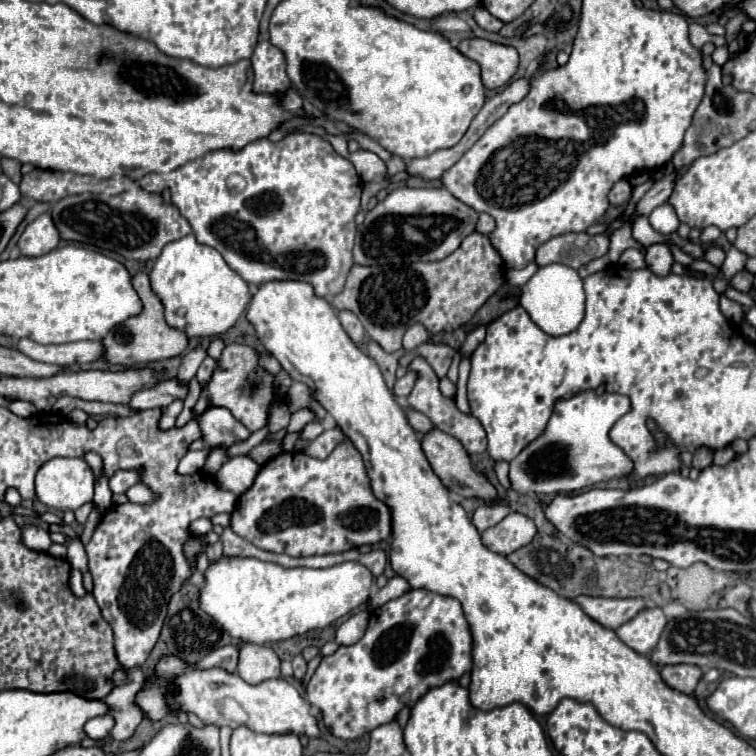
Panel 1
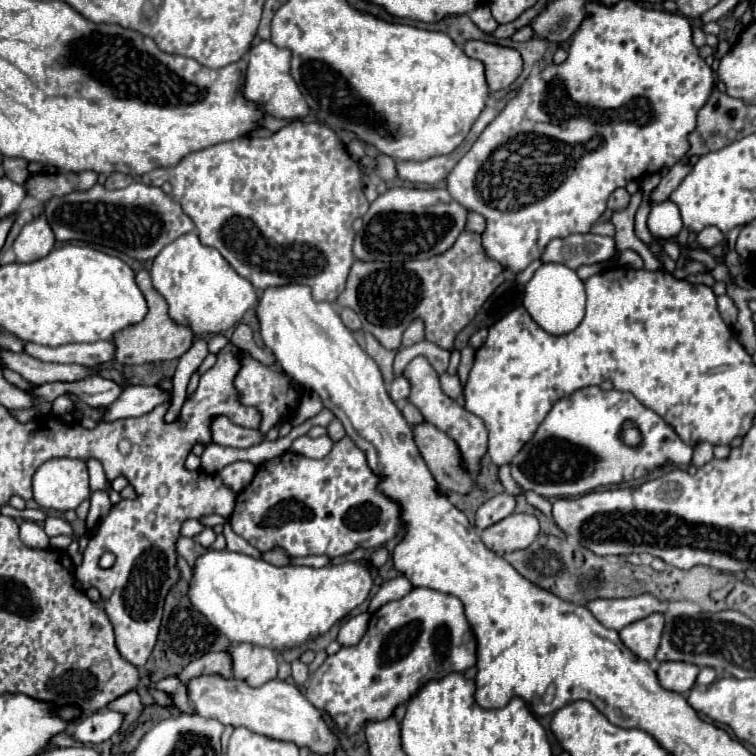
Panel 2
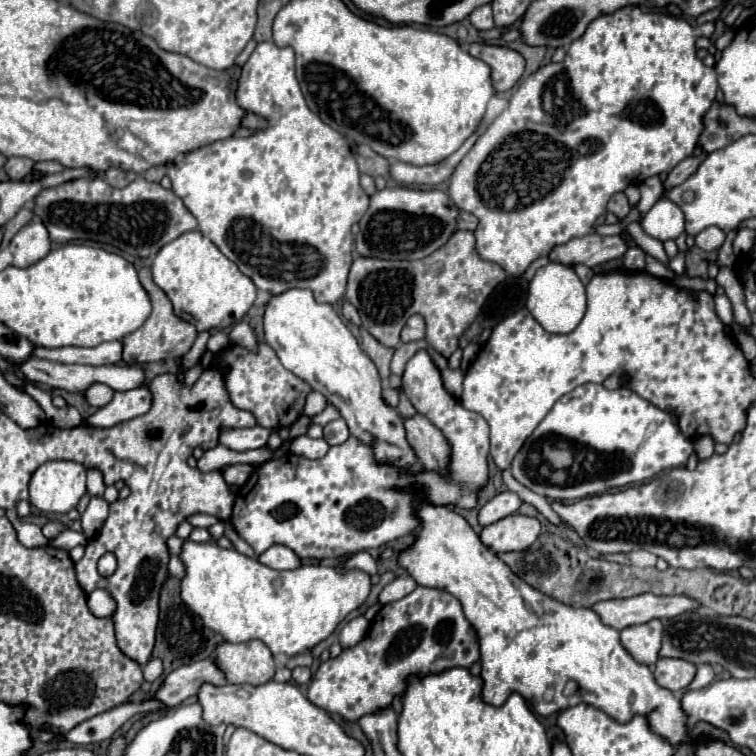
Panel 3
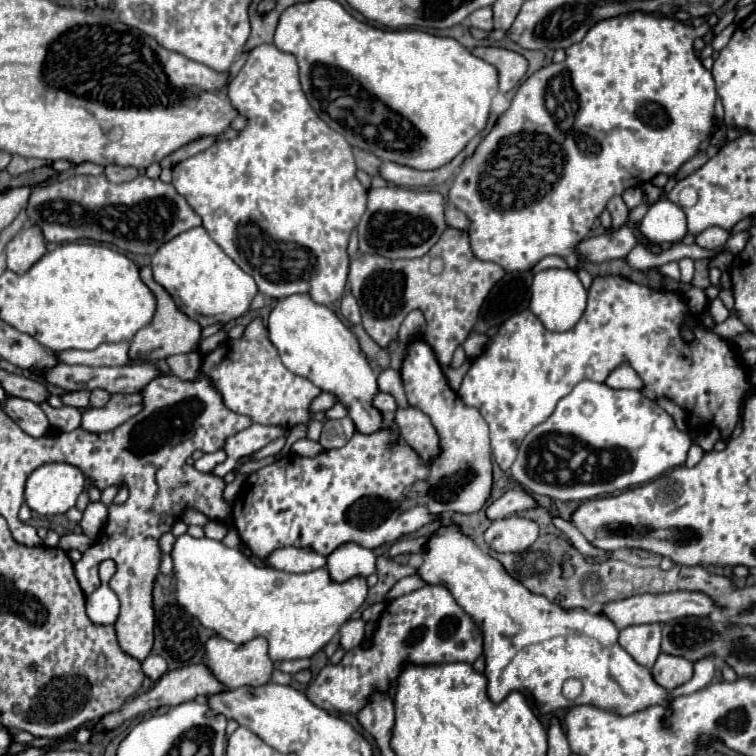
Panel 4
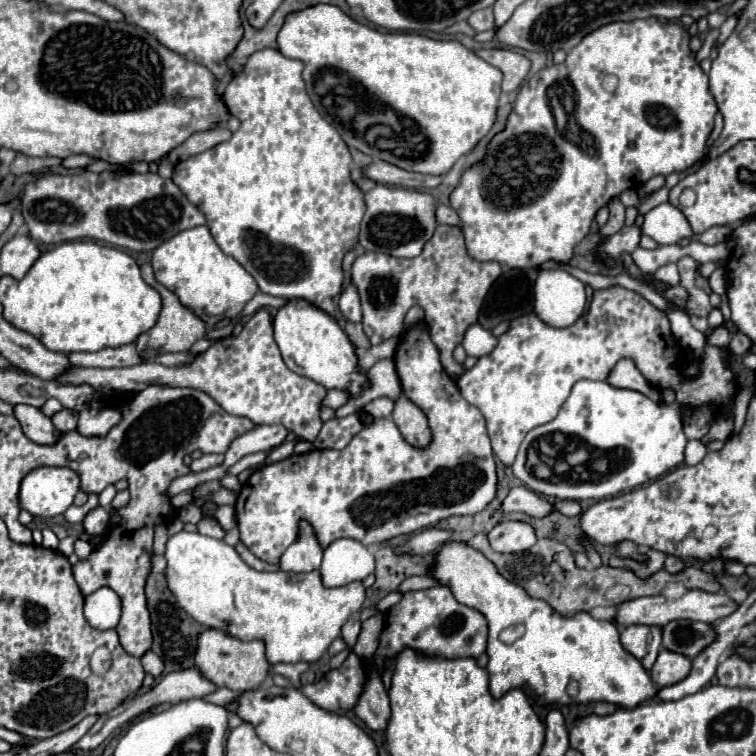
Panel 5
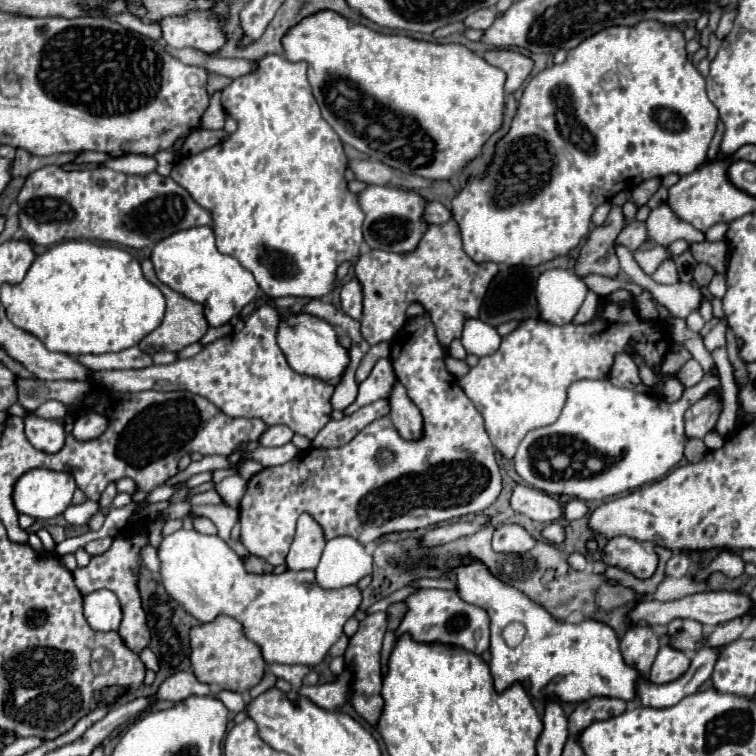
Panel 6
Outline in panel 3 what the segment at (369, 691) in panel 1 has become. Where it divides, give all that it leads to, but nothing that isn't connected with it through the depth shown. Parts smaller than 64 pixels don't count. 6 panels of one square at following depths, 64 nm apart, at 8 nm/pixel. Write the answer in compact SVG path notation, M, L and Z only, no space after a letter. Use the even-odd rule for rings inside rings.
M418 586L408 596L382 606L360 644L356 644L354 648L344 648L340 656L322 662L308 684L306 696L312 704L326 710L328 714L336 712L346 722L358 722L366 714L388 708L396 696L402 696L408 688L410 676L426 678L430 674L440 674L450 668L470 668L474 662L478 662L478 658L478 636L472 624L466 620L458 598L444 590Z

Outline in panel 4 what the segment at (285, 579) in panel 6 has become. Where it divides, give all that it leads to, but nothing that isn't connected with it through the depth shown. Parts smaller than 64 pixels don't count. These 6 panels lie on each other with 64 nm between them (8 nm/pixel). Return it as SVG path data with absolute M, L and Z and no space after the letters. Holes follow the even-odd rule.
M190 534L178 536L174 550L174 576L176 576L176 598L178 604L186 608L194 618L202 622L202 626L214 630L218 636L244 644L256 636L262 636L270 644L270 658L276 660L294 660L294 658L312 658L318 650L322 650L332 636L340 630L340 626L364 604L368 594L368 584L364 576L348 578L346 582L334 582L326 568L290 574L280 572L270 566L258 566L250 558L246 558L238 548L228 548L222 542L210 538L192 538Z

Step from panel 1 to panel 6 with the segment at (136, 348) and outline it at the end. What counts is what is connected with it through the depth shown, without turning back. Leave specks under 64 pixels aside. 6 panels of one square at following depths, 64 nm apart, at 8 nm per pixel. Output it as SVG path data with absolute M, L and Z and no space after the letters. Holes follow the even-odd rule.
M144 260L144 262L142 262L142 272L144 272L146 280L148 280L148 282L152 282L154 286L158 286L158 288L160 288L160 292L164 294L164 298L166 298L166 314L164 314L162 324L160 324L154 332L150 332L148 336L144 336L144 338L140 340L138 348L140 348L142 352L146 352L146 354L154 356L158 350L180 352L182 348L186 348L186 346L190 346L190 344L198 342L198 340L206 334L206 330L208 330L208 322L206 322L206 318L204 318L202 306L200 306L200 304L196 304L196 302L192 302L192 300L188 300L188 298L184 298L182 294L174 292L174 290L172 290L172 288L168 288L166 284L162 284L162 282L156 278L154 268L152 268L152 262L150 262L150 260Z

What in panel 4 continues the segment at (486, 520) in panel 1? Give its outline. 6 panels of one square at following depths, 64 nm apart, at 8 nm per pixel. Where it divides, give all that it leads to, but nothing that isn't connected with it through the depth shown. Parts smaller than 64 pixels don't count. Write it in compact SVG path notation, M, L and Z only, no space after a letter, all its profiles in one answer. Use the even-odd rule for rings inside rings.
M508 490L506 494L502 494L498 500L494 500L486 508L486 518L488 520L506 518L510 514L516 514L516 512L532 508L532 506L536 506L536 500L526 490Z

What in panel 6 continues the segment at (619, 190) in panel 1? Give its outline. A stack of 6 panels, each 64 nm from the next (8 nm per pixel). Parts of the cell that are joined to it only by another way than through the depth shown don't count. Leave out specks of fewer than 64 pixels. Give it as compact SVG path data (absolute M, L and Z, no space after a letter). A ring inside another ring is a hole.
M612 206L606 222L600 228L594 228L592 234L588 236L588 242L582 246L576 264L576 276L584 276L590 272L602 276L620 274L618 258L614 252L614 240L622 228L624 228L622 206Z

